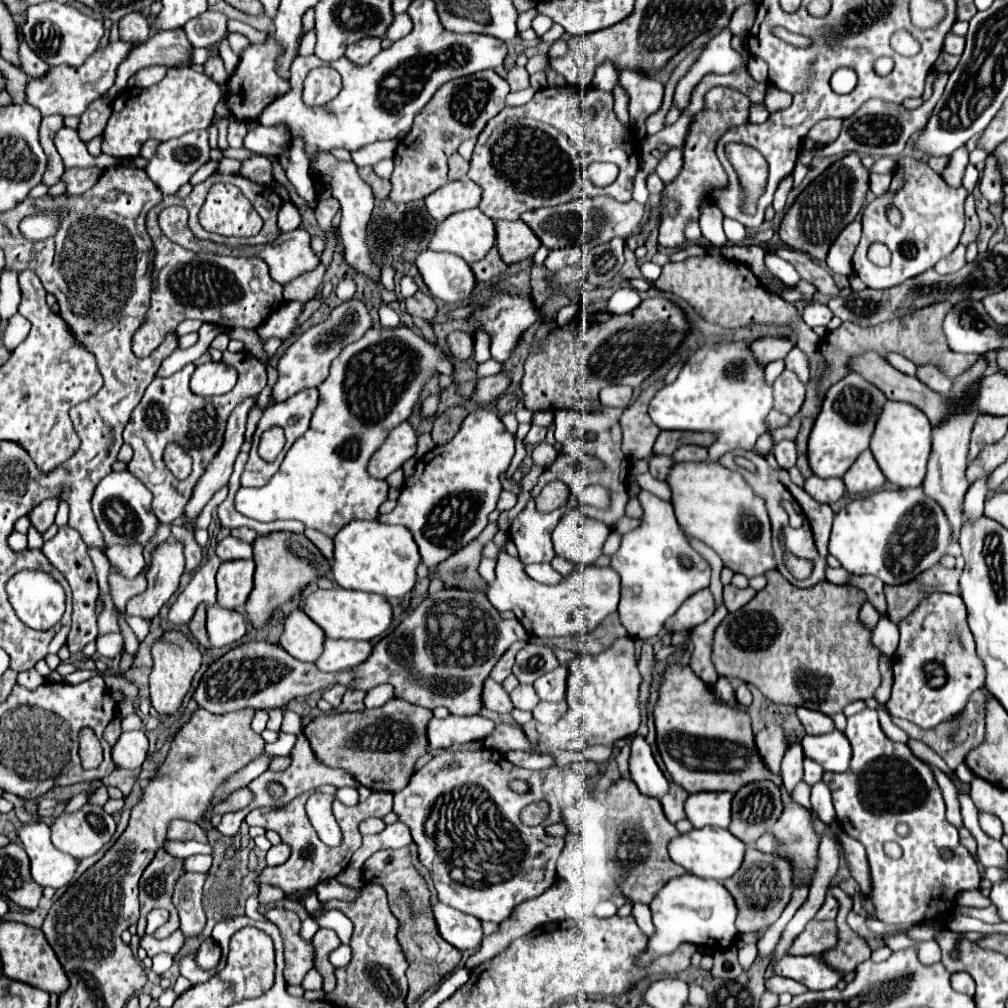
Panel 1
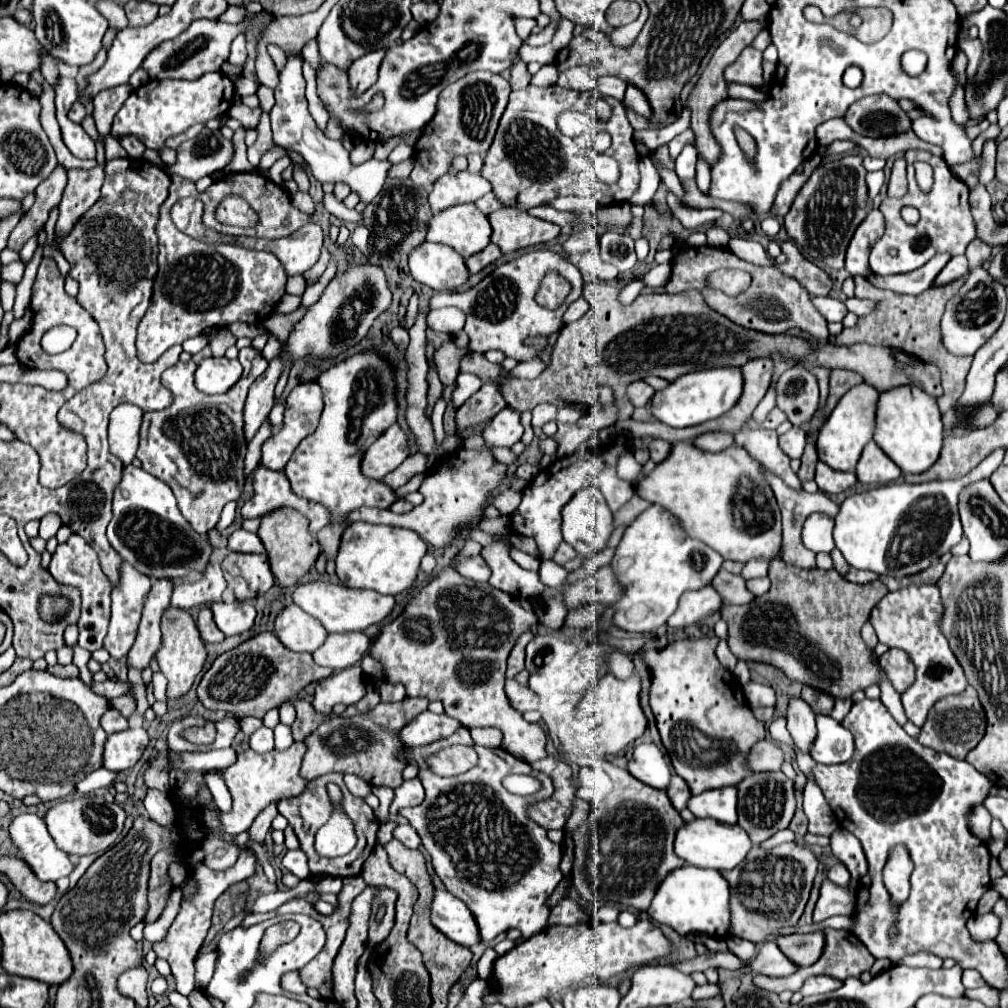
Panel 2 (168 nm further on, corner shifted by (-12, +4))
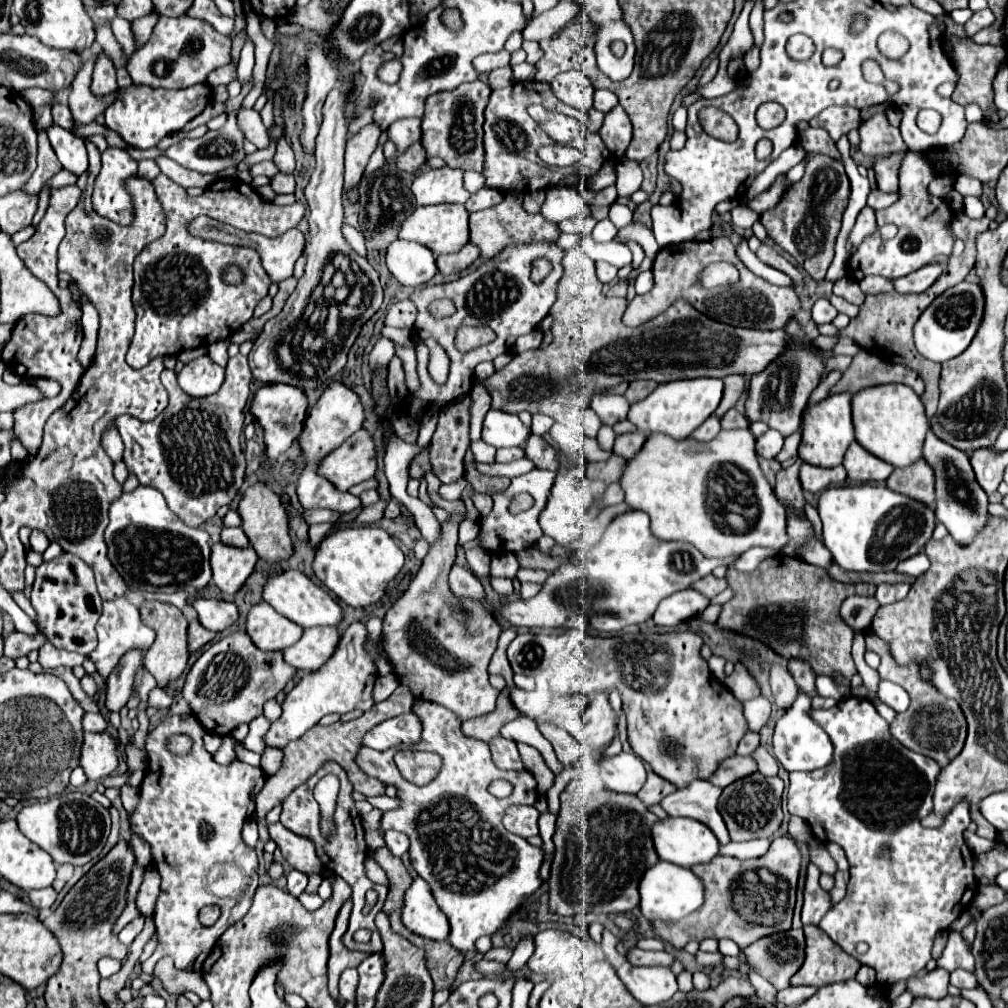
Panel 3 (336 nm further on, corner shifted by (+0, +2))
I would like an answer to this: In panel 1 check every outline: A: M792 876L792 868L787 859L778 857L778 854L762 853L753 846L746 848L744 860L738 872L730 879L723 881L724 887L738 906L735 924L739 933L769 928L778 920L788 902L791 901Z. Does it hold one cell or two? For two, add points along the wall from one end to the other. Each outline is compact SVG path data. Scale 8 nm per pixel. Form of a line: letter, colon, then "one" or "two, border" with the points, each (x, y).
A: one

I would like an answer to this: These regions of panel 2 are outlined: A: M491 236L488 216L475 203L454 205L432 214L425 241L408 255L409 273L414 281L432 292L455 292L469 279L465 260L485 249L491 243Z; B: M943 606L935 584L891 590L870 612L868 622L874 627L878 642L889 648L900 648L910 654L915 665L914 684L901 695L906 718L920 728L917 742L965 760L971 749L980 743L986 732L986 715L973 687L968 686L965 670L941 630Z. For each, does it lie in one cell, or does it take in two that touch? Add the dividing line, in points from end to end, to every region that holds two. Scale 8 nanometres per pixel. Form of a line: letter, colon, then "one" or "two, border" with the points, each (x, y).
A: two, border (425, 241), (451, 246), (464, 260)
B: two, border (967, 686), (958, 693), (939, 698), (931, 706), (920, 727)

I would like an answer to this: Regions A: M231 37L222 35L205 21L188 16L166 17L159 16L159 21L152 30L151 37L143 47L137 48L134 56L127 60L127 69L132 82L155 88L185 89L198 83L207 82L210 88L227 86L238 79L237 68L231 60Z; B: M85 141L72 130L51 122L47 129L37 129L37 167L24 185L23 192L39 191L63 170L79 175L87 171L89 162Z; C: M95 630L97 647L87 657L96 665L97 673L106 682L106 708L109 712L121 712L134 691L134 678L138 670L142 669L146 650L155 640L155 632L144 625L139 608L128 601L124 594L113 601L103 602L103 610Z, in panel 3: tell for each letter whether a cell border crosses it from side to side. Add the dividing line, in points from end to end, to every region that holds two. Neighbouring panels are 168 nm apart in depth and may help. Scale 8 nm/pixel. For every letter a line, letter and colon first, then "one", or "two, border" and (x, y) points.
A: two, border (231, 60), (214, 68), (205, 78), (206, 81)
B: two, border (45, 130), (54, 155), (63, 169)
C: two, border (145, 650), (141, 647), (130, 648), (118, 660), (106, 680)

